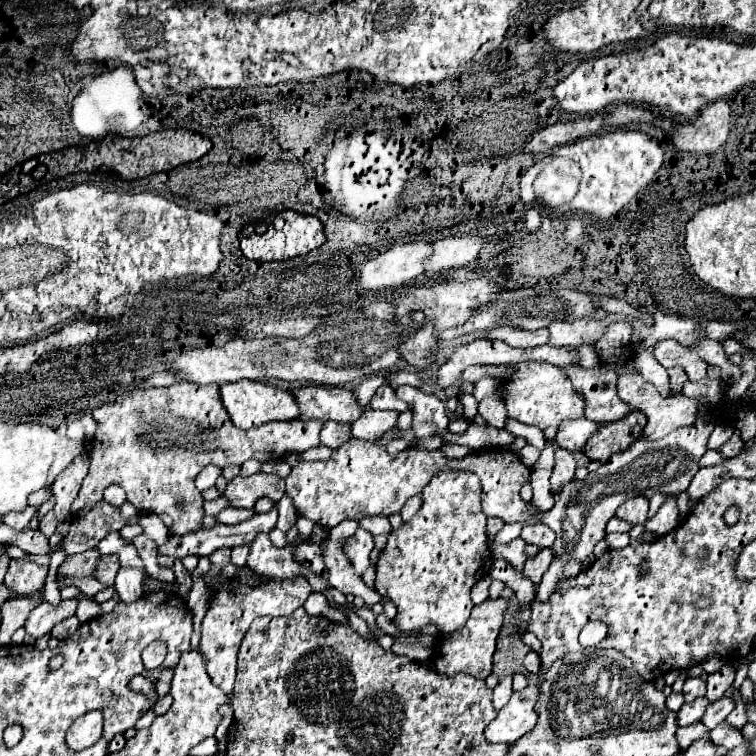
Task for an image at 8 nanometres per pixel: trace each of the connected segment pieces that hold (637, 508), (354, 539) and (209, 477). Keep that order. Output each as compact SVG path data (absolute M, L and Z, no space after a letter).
M635 496L617 508L617 518L631 524L643 524L647 520L647 510L649 510L649 500L645 496Z
M359 528L359 530L347 540L345 546L347 546L347 558L353 562L355 570L361 574L361 572L371 564L369 554L371 554L371 550L373 550L373 536L371 536L367 530Z
M205 466L205 468L199 472L197 480L195 480L197 488L199 488L199 490L207 490L207 488L215 486L215 480L219 478L219 474L221 474L221 468L219 468L219 466Z

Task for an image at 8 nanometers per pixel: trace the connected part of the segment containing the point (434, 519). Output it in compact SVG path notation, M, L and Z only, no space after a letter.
M447 470L447 472L439 472L423 490L423 506L419 508L419 512L411 518L411 522L403 522L397 530L391 530L389 532L389 542L385 546L385 550L381 552L379 560L377 560L377 578L375 578L375 588L377 592L385 598L385 600L391 600L399 614L395 618L395 624L405 630L405 632L417 632L421 630L425 624L435 624L439 628L441 634L451 634L459 628L463 628L463 622L467 622L469 614L471 614L471 608L473 608L473 602L469 598L469 592L471 588L489 574L489 568L491 568L491 552L489 552L489 544L487 544L487 534L485 534L485 514L481 510L481 482L475 474L471 472L455 472L455 470Z

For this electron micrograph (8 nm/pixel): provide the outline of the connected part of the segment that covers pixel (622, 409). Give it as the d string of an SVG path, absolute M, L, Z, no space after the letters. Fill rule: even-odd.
M573 366L567 376L573 382L573 390L583 394L587 402L585 418L591 418L597 424L621 420L631 412L615 390L615 372L609 368L577 368Z

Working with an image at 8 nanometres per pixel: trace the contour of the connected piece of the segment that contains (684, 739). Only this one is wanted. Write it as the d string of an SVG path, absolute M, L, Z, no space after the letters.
M695 722L695 724L687 726L687 728L679 728L675 736L677 736L677 742L679 742L681 750L685 752L695 740L699 740L699 738L709 738L709 732L707 732L707 728L705 728L701 722Z

